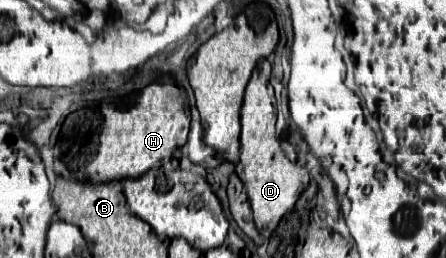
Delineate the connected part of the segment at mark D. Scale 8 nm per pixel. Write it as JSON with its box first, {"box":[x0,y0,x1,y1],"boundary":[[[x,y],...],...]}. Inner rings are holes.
{"box":[236,60,308,238],"boundary":[[[262,60],[246,86],[244,104],[242,104],[242,154],[236,164],[236,174],[242,178],[248,190],[248,198],[254,212],[256,228],[264,238],[268,238],[282,216],[294,208],[296,200],[308,186],[308,170],[298,162],[290,162],[288,156],[280,148],[280,140],[274,132],[276,124],[276,98],[270,86],[270,62]]]}

